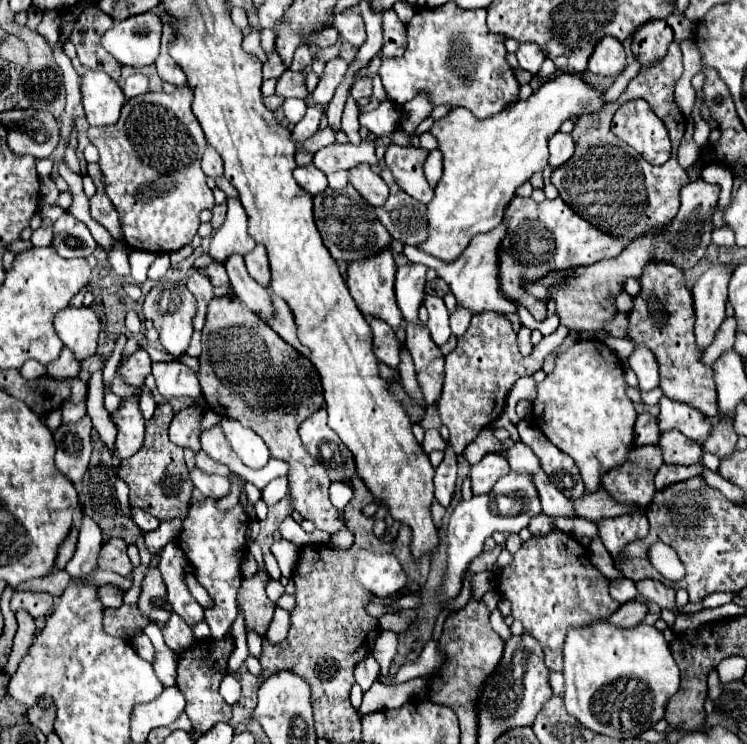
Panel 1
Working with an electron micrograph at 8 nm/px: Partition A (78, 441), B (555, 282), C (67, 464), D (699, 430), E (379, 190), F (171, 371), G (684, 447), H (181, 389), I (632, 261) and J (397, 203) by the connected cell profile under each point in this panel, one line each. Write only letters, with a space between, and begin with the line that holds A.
A C
B I
D
E
F H
G
J

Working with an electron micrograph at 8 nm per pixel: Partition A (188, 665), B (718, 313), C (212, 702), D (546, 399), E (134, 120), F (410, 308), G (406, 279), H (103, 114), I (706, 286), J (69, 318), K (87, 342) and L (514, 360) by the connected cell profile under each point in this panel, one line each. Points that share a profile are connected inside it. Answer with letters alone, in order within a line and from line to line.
A C
B I
D
E
F G
H
J K
L

